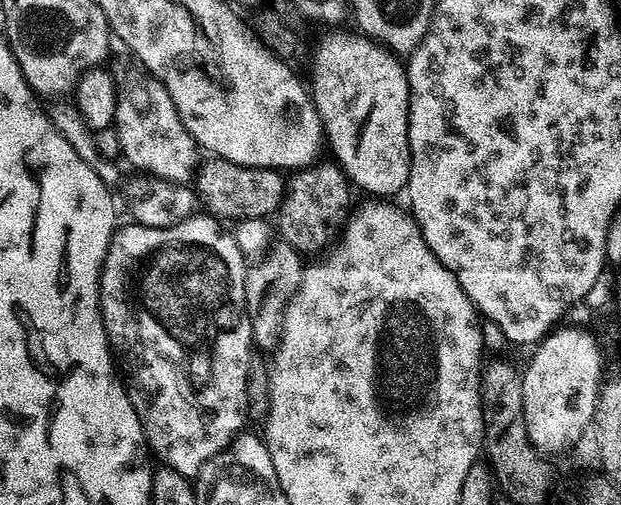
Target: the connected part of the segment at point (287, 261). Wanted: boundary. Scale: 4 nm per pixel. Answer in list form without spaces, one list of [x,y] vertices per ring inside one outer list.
[[[277,242],[256,261],[257,268],[250,267],[245,274],[245,305],[251,318],[253,342],[258,349],[276,349],[278,339],[275,330],[278,321],[285,321],[282,306],[288,306],[289,300],[299,290],[303,271],[302,253],[296,252],[290,244]]]

